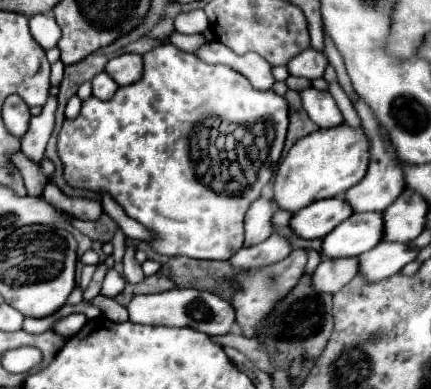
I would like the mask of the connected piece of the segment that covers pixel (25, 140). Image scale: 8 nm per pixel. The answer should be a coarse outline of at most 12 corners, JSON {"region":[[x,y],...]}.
{"region":[[55,96],[43,112],[29,120],[21,136],[21,152],[33,162],[43,160],[55,124]]}

